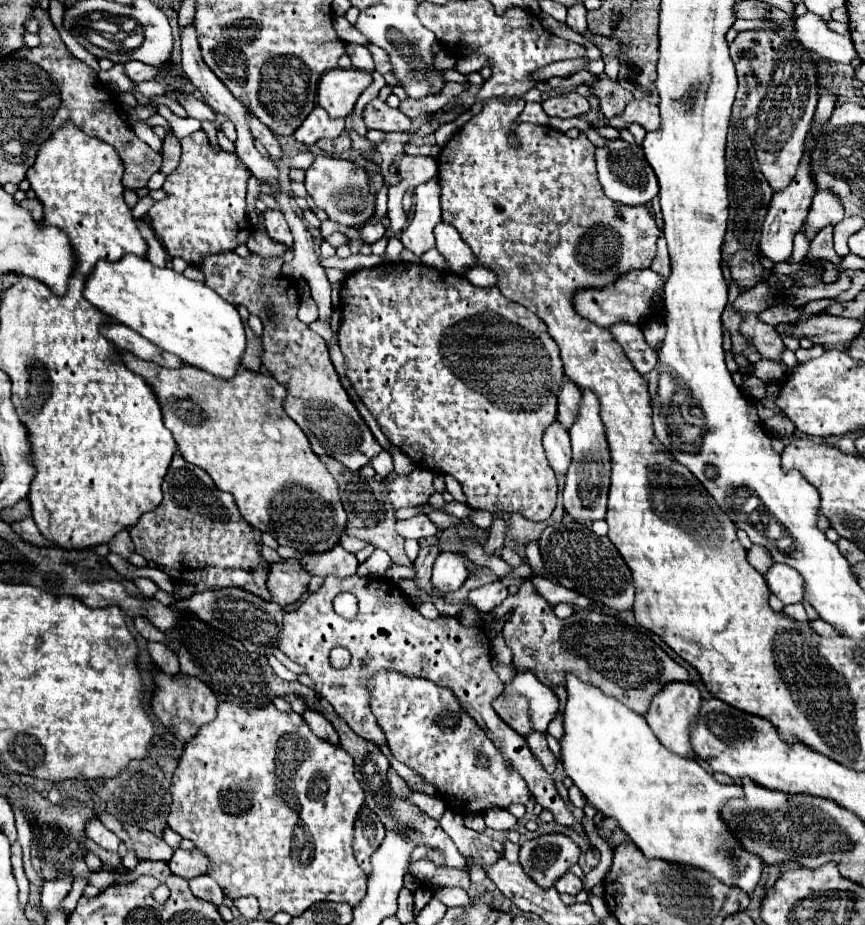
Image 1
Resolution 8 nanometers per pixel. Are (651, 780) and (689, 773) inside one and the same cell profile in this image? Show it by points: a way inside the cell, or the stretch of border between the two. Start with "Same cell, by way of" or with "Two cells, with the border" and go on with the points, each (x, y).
Same cell, by way of (671, 776)

